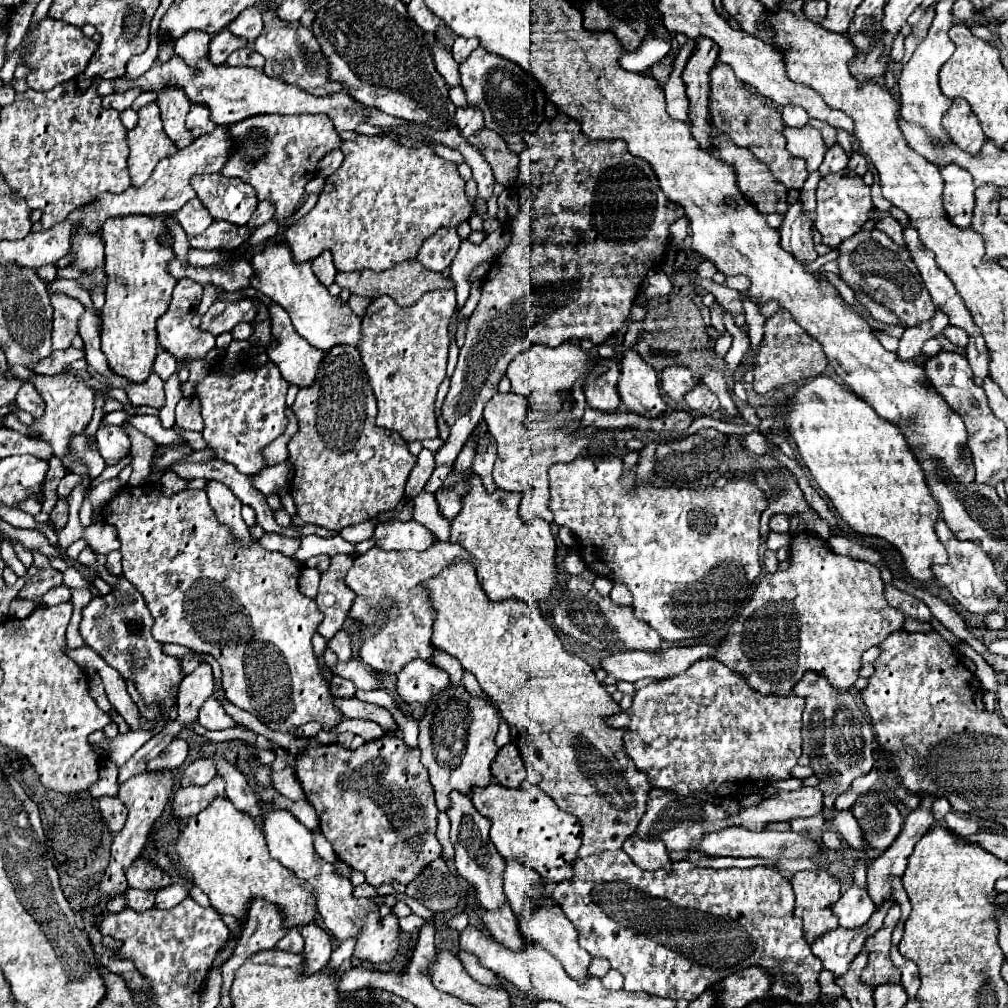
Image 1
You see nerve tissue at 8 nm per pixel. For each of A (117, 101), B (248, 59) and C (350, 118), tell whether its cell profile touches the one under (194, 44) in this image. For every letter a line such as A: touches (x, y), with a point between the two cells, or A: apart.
A: apart
B: apart
C: touches (188, 64)

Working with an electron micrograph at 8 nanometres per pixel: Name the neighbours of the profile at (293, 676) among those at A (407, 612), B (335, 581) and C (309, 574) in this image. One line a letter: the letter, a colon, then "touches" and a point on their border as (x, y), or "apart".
A: apart
B: touches (321, 612)
C: touches (300, 588)

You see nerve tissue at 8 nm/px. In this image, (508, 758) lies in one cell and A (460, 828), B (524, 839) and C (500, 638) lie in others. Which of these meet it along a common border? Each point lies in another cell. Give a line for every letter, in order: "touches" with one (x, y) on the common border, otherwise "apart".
A: apart
B: touches (506, 786)
C: touches (521, 753)

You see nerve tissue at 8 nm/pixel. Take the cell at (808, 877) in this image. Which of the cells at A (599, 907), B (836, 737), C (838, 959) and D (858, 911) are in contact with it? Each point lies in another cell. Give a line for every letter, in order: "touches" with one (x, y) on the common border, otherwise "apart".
A: touches (797, 915)
B: apart
C: touches (823, 933)
D: touches (831, 908)

